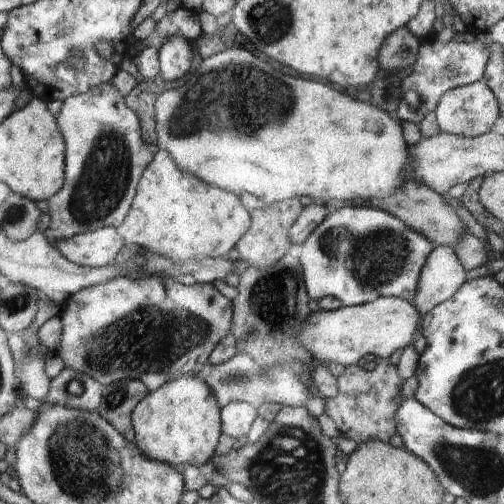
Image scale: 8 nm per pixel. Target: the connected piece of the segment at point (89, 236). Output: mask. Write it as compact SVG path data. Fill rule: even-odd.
M102 227L67 239L58 239L55 246L70 262L83 267L106 267L112 264L124 245L114 227Z

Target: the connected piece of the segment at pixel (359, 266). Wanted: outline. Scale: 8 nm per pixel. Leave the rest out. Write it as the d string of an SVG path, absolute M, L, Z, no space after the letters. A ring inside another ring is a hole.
M343 207L328 212L324 222L317 226L300 248L298 256L302 268L306 268L305 285L311 298L337 298L344 307L372 302L378 297L398 297L405 301L414 298L418 286L418 274L430 254L432 246L425 235L415 231L402 219L377 208Z

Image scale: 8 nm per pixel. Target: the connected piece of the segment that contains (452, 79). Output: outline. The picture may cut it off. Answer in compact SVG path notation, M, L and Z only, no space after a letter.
M434 39L424 40L421 53L418 54L418 66L414 66L412 74L402 80L402 92L414 90L416 94L402 94L404 100L398 104L400 120L419 123L430 112L435 112L444 94L450 89L469 85L484 78L484 68L486 62L489 62L489 54L487 43L478 44L478 40L468 44L456 40L446 44L437 44Z

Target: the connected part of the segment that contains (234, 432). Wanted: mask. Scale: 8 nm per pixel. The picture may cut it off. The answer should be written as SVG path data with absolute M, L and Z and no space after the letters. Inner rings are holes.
M232 401L221 407L221 426L226 434L241 440L258 415L257 409L246 401Z

